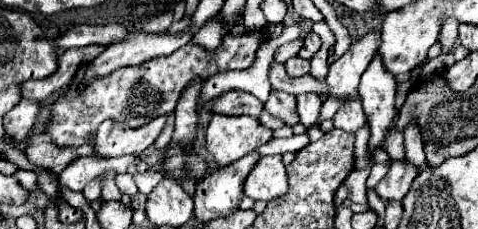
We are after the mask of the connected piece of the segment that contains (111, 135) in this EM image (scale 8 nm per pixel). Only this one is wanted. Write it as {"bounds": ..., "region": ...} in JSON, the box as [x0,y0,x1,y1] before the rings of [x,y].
{"bounds":[95,115,167,157],"region":[[[167,115],[153,119],[151,123],[131,129],[123,127],[115,121],[103,121],[99,125],[97,137],[95,137],[95,151],[103,157],[119,157],[127,153],[143,153],[147,147],[155,143],[155,139],[161,135],[163,127],[167,123]]]}

